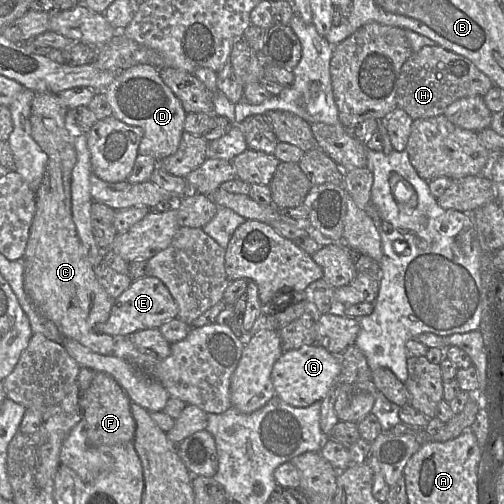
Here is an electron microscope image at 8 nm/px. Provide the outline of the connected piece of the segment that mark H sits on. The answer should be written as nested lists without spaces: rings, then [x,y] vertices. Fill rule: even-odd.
[[[424,46],[405,61],[397,82],[396,104],[413,120],[444,114],[454,101],[484,96],[494,86],[492,80],[467,58],[440,47]]]

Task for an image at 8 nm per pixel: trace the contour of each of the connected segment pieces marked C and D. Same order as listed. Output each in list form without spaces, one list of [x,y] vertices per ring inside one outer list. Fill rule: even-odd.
[[[35,93],[31,103],[31,136],[47,154],[48,162],[43,180],[36,190],[36,212],[23,258],[24,290],[34,307],[52,321],[64,337],[71,338],[95,353],[113,354],[115,338],[96,332],[96,325],[106,322],[110,316],[114,299],[97,280],[95,266],[81,243],[72,218],[71,176],[77,162],[74,139],[67,129],[66,116],[69,109],[58,94]]]
[[[140,64],[120,71],[103,91],[112,108],[112,116],[144,130],[139,154],[151,156],[158,162],[177,151],[185,131],[187,113],[181,101],[164,83],[156,67]]]

